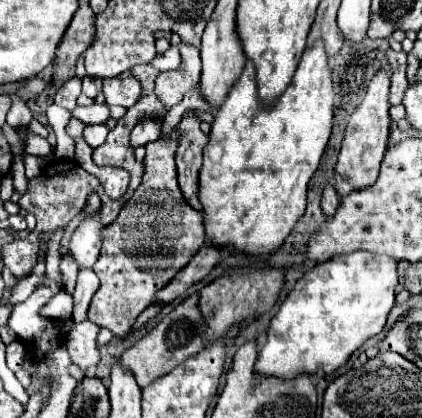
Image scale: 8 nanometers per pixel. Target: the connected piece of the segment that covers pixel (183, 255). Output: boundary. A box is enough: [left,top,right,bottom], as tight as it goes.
[89,140,205,338]

